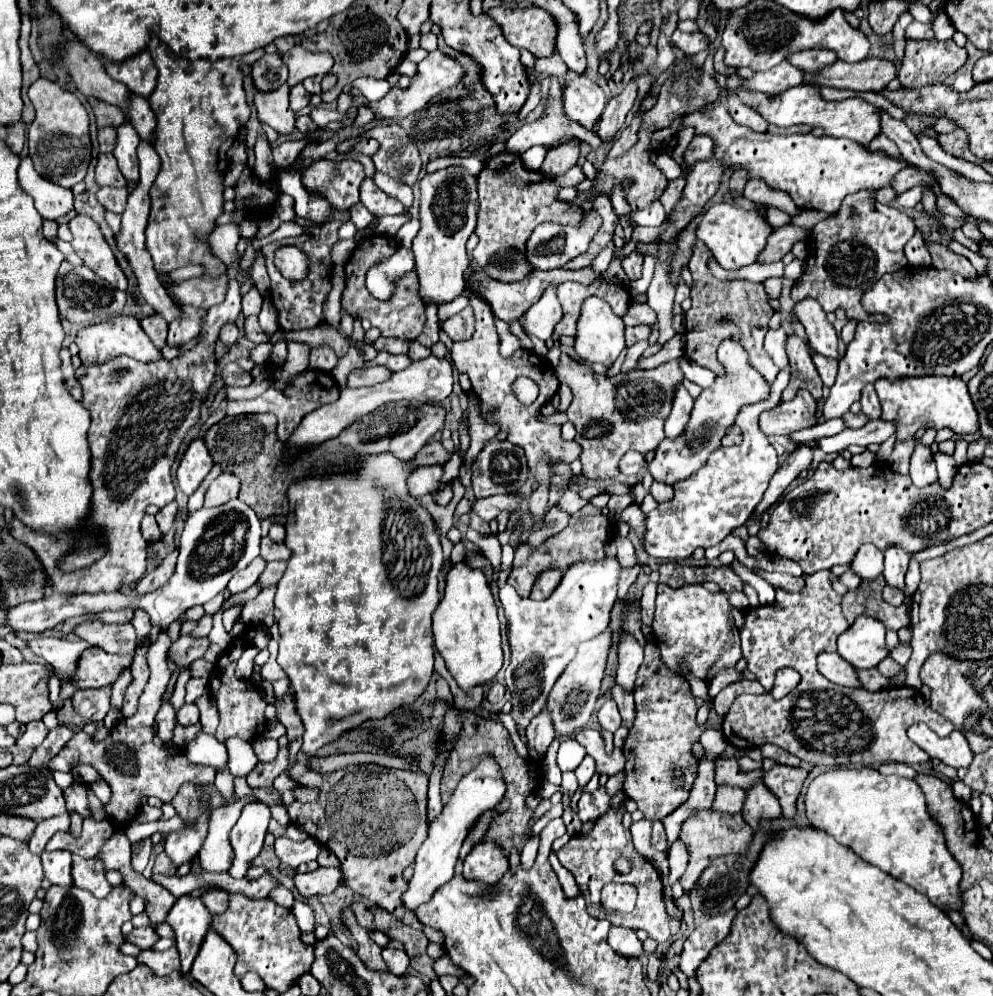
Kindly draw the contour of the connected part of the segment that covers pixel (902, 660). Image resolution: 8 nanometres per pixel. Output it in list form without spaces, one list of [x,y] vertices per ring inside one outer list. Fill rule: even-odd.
[[[899,642],[899,644],[891,650],[891,658],[893,658],[895,662],[899,662],[901,666],[905,666],[905,664],[907,664],[909,656],[911,656],[911,646],[909,646],[909,644],[905,644],[905,642]]]

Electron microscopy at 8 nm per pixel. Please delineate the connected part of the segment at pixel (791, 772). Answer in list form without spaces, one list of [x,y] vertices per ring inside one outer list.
[[[775,766],[773,770],[765,772],[763,784],[777,796],[783,816],[793,820],[795,818],[795,802],[803,788],[803,780],[807,778],[809,770],[805,768],[789,768],[789,766]]]

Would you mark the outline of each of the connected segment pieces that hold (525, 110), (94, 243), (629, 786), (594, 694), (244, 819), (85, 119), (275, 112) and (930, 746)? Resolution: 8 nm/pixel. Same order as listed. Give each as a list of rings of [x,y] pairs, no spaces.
[[[539,81],[534,82],[534,84],[531,87],[531,92],[530,95],[527,99],[527,102],[521,109],[519,113],[519,118],[521,120],[525,119],[527,115],[535,109],[535,107],[539,104],[541,100],[541,95],[540,95],[540,83]]]
[[[75,216],[69,222],[73,232],[73,250],[83,260],[85,266],[93,268],[101,278],[109,280],[115,288],[127,290],[127,278],[119,268],[113,250],[105,242],[99,226],[89,216]]]
[[[647,642],[645,646],[645,660],[637,672],[635,704],[637,718],[623,746],[623,754],[627,758],[623,792],[635,800],[647,820],[653,822],[655,814],[661,814],[659,808],[669,812],[689,798],[699,766],[699,760],[693,756],[693,744],[709,726],[699,726],[695,722],[697,704],[689,690],[689,682],[661,662],[655,642]]]
[[[607,628],[599,636],[583,642],[573,662],[569,662],[565,672],[559,676],[557,684],[553,686],[553,692],[549,694],[549,710],[553,716],[557,736],[571,736],[575,730],[581,730],[587,724],[601,692],[601,680],[605,676],[605,666],[611,646],[613,646],[613,632],[611,628]]]
[[[263,802],[247,804],[243,808],[241,818],[237,820],[237,824],[229,834],[229,842],[233,848],[233,862],[227,872],[233,878],[237,880],[245,878],[251,860],[255,860],[263,848],[269,820],[271,820],[271,812],[269,806]]]
[[[39,78],[29,88],[29,100],[35,106],[35,120],[29,128],[29,156],[35,170],[47,180],[73,188],[87,174],[91,162],[91,138],[89,138],[89,114],[79,98],[47,78]]]
[[[283,84],[279,92],[257,92],[255,108],[259,122],[275,128],[279,134],[295,132],[295,112],[289,108],[289,86]]]
[[[919,722],[909,728],[909,738],[923,748],[931,758],[941,760],[953,768],[969,768],[973,762],[973,752],[961,732],[951,732],[949,736],[937,736],[927,724]]]

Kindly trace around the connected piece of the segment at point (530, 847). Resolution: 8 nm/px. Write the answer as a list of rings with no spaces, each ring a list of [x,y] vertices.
[[[533,836],[531,840],[527,840],[527,844],[525,844],[523,852],[521,852],[521,866],[523,864],[533,864],[533,860],[537,856],[537,846],[539,846],[539,838],[537,836]]]

